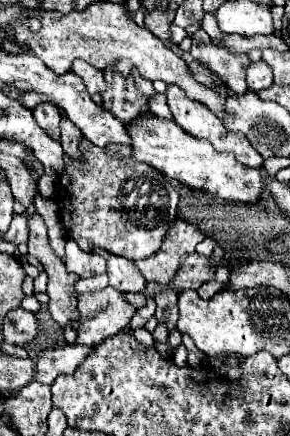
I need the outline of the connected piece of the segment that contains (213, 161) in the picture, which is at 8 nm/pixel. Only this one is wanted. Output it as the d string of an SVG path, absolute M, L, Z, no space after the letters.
M154 113L138 115L134 123L128 123L126 129L130 131L130 147L132 157L138 161L144 161L152 165L154 169L162 171L164 175L178 179L186 187L208 191L210 195L216 195L220 199L228 201L240 201L240 203L254 203L262 197L262 173L258 169L250 169L236 161L230 153L218 153L214 151L212 143L206 143L206 139L194 139L194 135L186 135L174 119L164 119Z

